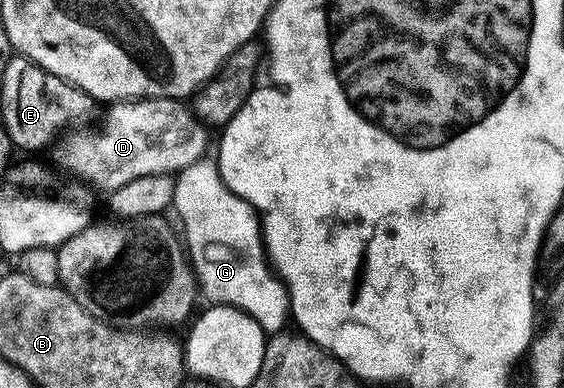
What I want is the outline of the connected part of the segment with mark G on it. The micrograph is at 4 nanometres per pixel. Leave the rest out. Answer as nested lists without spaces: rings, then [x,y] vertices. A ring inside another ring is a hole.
[[[213,158],[197,159],[192,165],[177,172],[174,181],[173,210],[178,210],[178,219],[182,222],[181,234],[184,236],[184,247],[194,268],[196,282],[201,294],[210,298],[214,305],[235,307],[248,313],[267,333],[278,333],[288,323],[290,297],[286,294],[286,285],[272,270],[268,262],[266,248],[262,237],[259,216],[248,201],[226,188],[218,176],[218,164]]]

